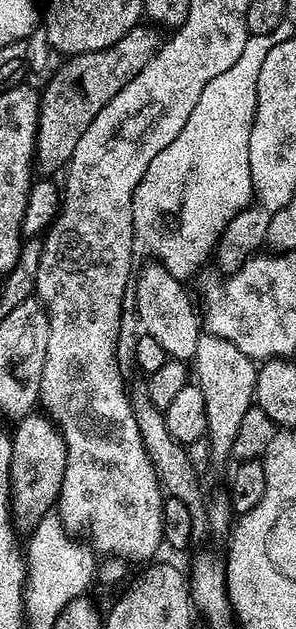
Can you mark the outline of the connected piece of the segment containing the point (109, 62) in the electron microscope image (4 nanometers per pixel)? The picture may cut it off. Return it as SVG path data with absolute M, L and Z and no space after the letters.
M138 26L133 28L115 46L107 46L103 50L95 50L87 54L68 57L65 65L50 78L45 84L45 89L40 89L41 105L39 106L39 122L37 123L37 151L35 153L35 164L42 173L60 173L66 167L75 154L75 145L79 138L91 126L91 121L147 62L157 53L163 43L158 29L153 26Z

